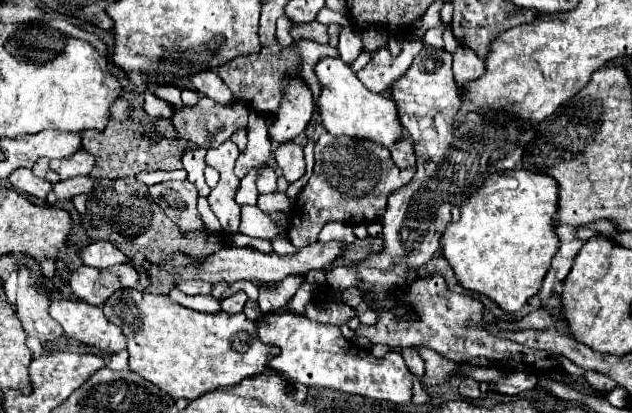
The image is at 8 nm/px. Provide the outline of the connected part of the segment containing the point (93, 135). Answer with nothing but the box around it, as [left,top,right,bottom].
[82,92,182,178]

